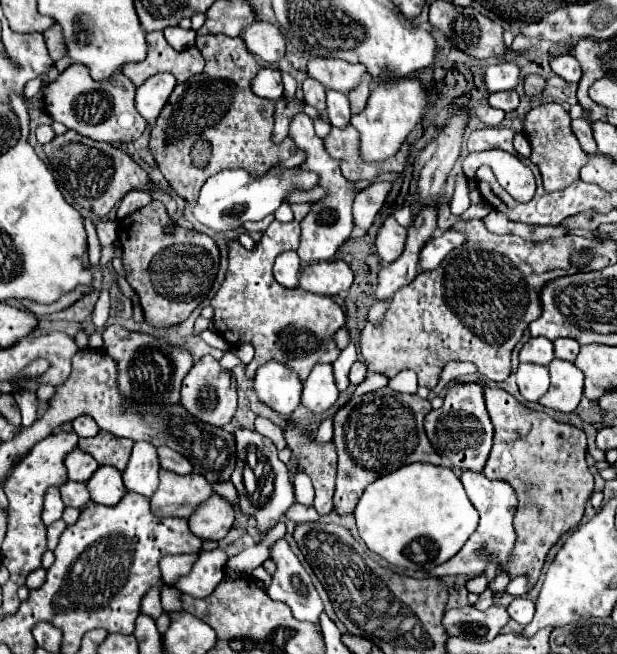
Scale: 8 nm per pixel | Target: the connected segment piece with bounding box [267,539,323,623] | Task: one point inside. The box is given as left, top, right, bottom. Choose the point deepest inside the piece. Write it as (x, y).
(291, 584)

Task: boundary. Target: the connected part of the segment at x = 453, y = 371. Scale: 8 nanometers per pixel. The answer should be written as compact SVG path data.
M447 363L445 367L443 367L443 371L441 371L441 379L439 379L439 383L437 383L437 387L433 389L433 393L435 395L441 395L441 391L445 389L445 385L449 383L449 381L455 381L459 375L469 375L469 373L475 373L477 369L475 369L475 365L471 365L471 363Z

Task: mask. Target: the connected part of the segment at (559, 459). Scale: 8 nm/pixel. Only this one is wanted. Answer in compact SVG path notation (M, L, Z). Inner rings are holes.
M485 387L483 393L491 423L495 427L493 449L483 475L489 479L507 481L519 497L519 507L513 521L517 543L503 571L511 573L511 577L523 573L529 575L533 587L549 549L561 535L579 525L585 503L593 493L593 475L589 473L585 461L587 437L579 427L559 423L547 413L527 409L505 389Z

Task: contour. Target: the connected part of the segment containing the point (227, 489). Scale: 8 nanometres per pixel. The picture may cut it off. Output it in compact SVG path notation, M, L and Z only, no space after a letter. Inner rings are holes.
M217 483L217 485L213 485L213 489L215 489L215 493L221 495L223 499L227 499L227 501L231 501L231 503L237 501L237 491L235 491L233 483Z

